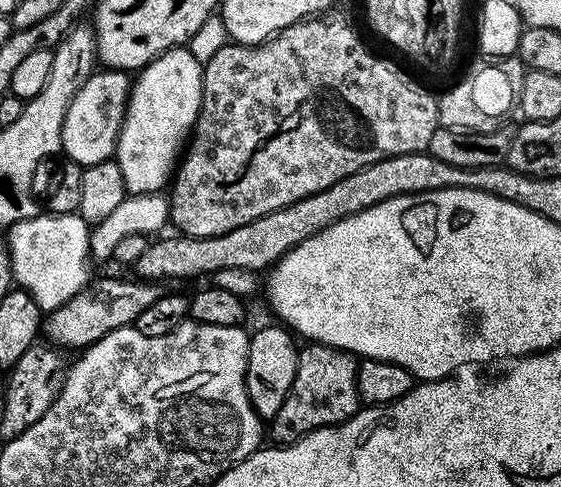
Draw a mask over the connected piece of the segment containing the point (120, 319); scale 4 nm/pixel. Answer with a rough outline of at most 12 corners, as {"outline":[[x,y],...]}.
{"outline":[[93,281],[42,326],[57,348],[80,350],[135,324],[159,282]]}

